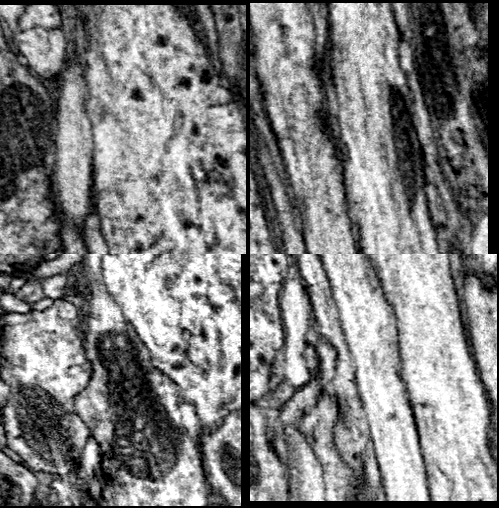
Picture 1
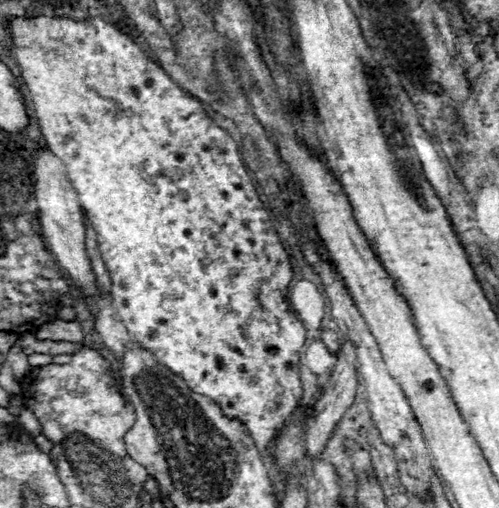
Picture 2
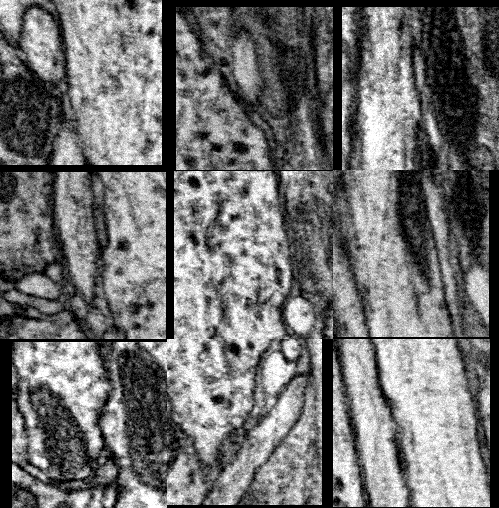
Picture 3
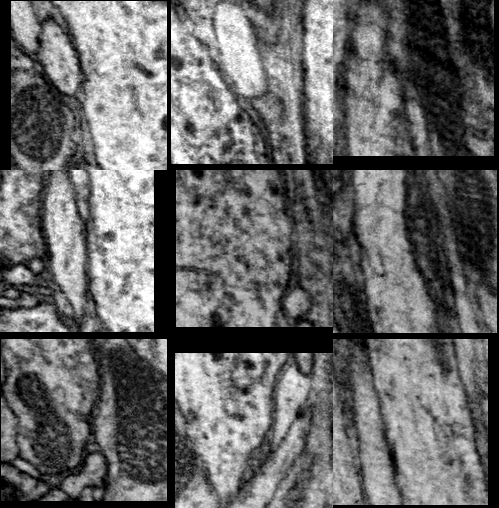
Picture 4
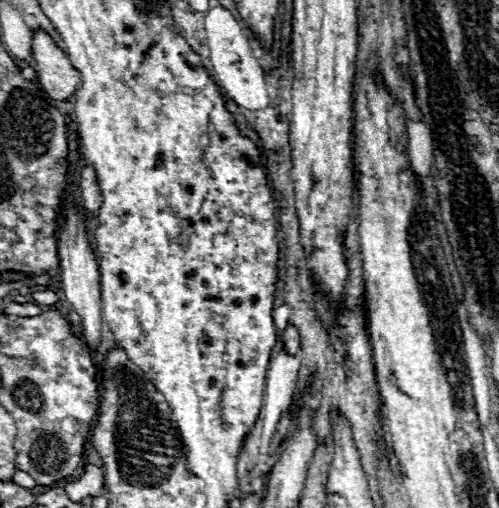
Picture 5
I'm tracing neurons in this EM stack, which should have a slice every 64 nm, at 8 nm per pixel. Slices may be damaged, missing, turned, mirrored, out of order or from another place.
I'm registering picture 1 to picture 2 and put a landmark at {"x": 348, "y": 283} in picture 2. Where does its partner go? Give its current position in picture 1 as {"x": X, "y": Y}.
{"x": 335, "y": 297}

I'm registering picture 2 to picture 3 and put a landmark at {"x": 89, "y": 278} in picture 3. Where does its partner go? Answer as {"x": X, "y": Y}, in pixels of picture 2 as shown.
{"x": 99, "y": 314}

